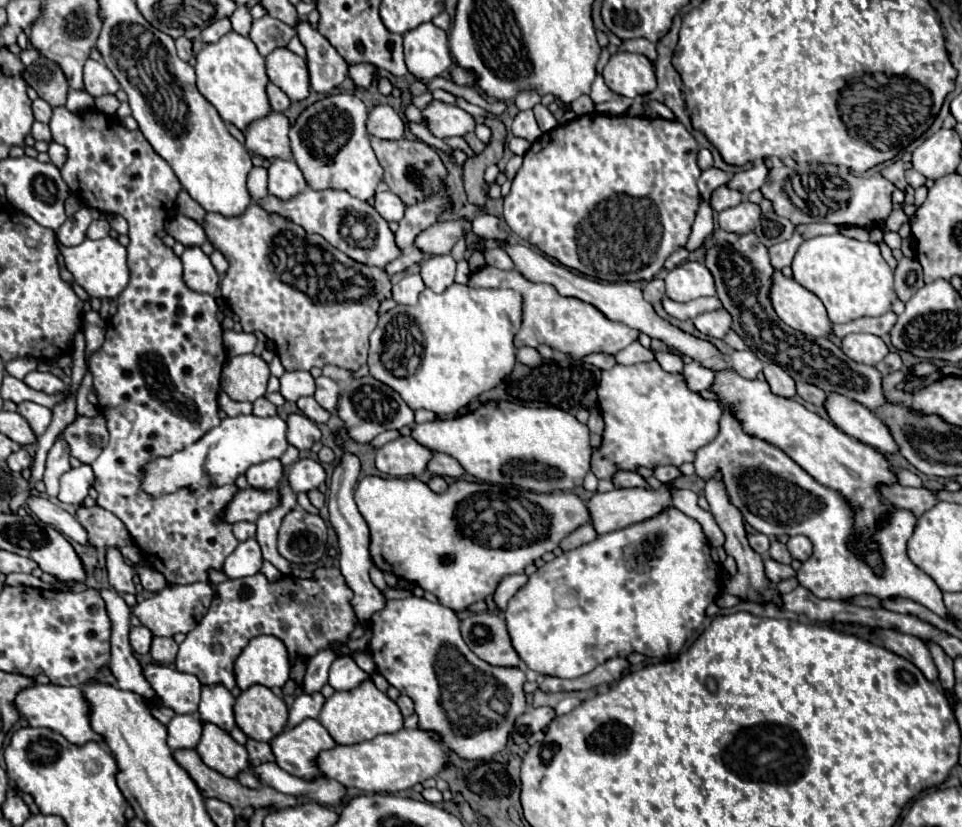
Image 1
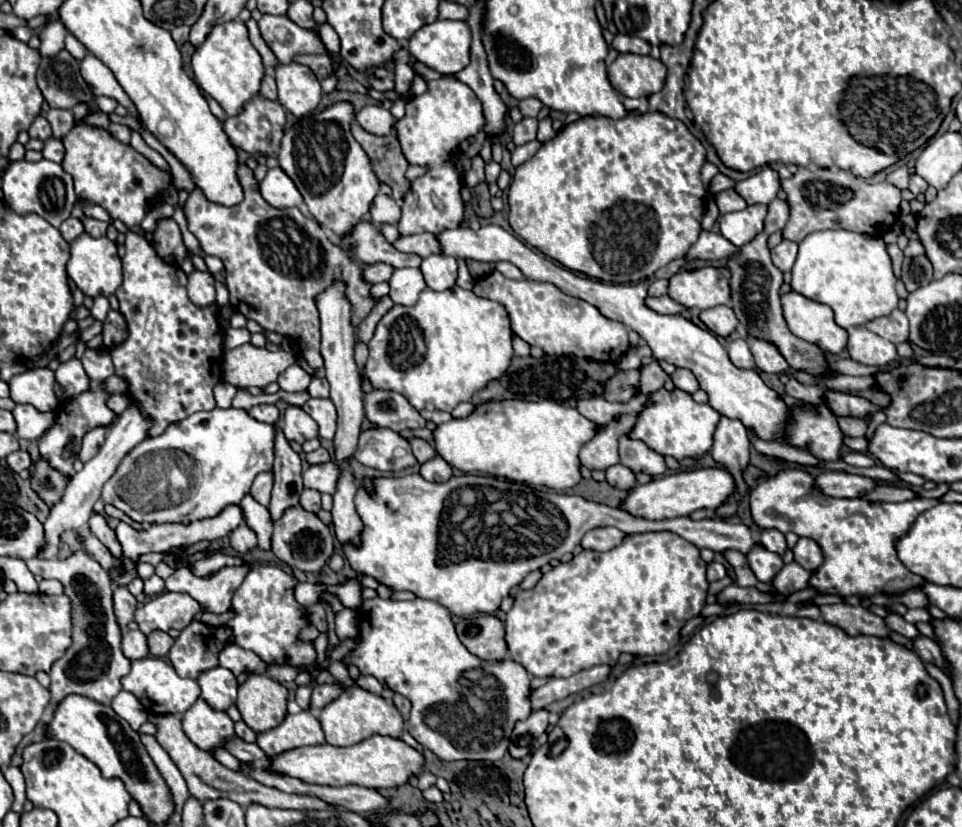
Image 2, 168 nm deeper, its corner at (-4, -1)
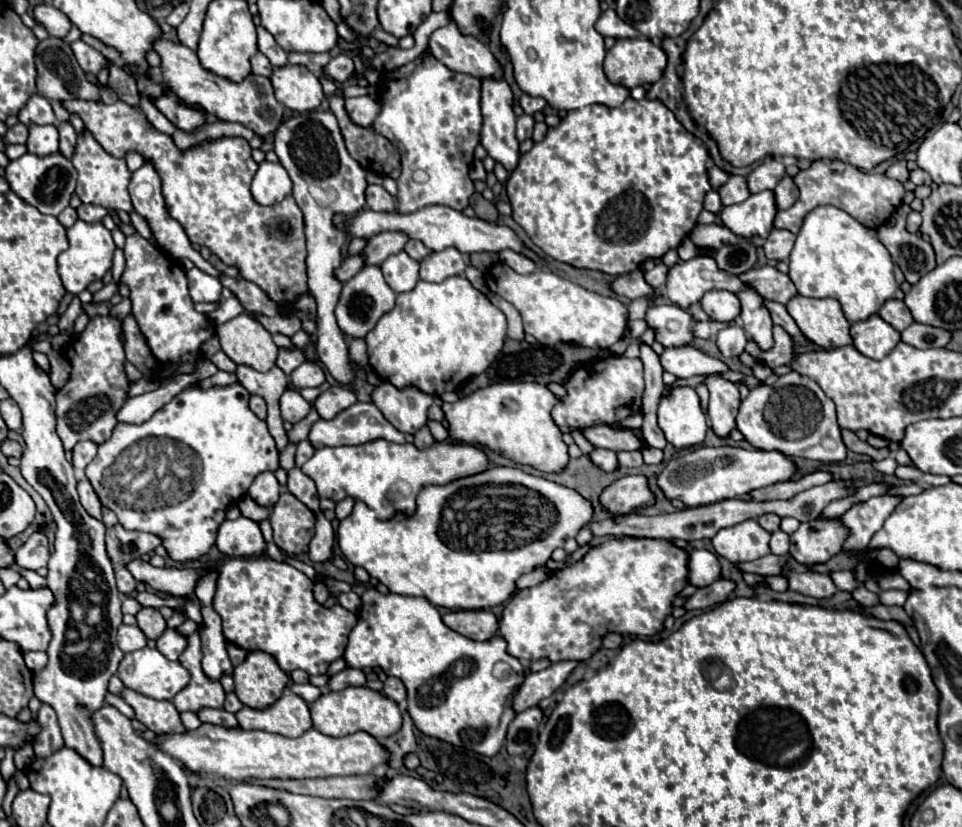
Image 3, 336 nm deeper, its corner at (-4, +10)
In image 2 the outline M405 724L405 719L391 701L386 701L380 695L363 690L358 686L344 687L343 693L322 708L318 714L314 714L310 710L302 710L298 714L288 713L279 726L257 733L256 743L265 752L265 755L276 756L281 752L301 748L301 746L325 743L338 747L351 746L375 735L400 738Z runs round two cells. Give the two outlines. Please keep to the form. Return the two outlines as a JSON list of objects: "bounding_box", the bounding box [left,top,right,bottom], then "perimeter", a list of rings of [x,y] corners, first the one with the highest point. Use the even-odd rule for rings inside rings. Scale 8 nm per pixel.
[{"bounding_box":[317,686,406,747],"perimeter":[[[358,686],[344,687],[343,693],[322,708],[317,717],[321,723],[326,743],[338,747],[358,744],[375,735],[400,738],[406,724],[405,719],[391,701],[386,701],[380,695],[363,690]]]},{"bounding_box":[256,710,326,756],"perimeter":[[[302,710],[298,714],[286,714],[279,726],[257,733],[256,743],[265,755],[276,756],[293,748],[325,744],[326,741],[317,714]]]}]

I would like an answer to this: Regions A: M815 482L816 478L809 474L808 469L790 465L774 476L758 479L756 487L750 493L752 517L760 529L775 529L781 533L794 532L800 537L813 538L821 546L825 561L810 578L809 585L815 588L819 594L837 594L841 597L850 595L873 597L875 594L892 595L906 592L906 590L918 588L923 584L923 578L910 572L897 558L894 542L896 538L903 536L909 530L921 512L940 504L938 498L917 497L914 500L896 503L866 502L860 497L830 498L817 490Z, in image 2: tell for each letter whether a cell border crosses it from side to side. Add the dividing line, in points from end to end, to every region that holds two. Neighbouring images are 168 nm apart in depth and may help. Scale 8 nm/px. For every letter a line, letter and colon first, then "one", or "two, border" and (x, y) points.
A: one

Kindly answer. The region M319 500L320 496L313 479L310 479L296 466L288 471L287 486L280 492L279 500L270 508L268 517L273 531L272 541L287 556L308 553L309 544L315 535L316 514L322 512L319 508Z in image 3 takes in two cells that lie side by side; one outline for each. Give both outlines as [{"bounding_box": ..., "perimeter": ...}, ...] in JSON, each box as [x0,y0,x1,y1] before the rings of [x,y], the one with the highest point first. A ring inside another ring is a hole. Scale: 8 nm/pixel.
[{"bounding_box":[286,466,322,514],"perimeter":[[[296,466],[288,471],[288,481],[286,490],[297,497],[301,503],[309,507],[314,514],[322,512],[319,508],[320,496],[313,479],[310,479],[300,468]]]},{"bounding_box":[270,489,316,556],"perimeter":[[[286,489],[280,492],[279,500],[270,508],[273,538],[277,547],[287,556],[308,553],[309,544],[315,535],[316,514]]]}]

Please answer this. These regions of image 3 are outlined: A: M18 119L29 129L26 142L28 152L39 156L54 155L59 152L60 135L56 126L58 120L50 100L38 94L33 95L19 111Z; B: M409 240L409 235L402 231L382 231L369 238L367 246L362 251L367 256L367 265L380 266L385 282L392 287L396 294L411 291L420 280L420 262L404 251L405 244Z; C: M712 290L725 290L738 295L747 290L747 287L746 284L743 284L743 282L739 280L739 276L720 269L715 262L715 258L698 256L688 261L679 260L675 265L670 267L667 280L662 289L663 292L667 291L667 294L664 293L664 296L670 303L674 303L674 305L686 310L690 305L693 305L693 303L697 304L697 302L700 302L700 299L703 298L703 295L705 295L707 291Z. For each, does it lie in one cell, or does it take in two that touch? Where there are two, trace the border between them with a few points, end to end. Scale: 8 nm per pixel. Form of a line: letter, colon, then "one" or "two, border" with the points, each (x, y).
A: two, border (55, 124), (31, 124), (27, 127)
B: two, border (403, 250), (390, 254), (379, 265)
C: one

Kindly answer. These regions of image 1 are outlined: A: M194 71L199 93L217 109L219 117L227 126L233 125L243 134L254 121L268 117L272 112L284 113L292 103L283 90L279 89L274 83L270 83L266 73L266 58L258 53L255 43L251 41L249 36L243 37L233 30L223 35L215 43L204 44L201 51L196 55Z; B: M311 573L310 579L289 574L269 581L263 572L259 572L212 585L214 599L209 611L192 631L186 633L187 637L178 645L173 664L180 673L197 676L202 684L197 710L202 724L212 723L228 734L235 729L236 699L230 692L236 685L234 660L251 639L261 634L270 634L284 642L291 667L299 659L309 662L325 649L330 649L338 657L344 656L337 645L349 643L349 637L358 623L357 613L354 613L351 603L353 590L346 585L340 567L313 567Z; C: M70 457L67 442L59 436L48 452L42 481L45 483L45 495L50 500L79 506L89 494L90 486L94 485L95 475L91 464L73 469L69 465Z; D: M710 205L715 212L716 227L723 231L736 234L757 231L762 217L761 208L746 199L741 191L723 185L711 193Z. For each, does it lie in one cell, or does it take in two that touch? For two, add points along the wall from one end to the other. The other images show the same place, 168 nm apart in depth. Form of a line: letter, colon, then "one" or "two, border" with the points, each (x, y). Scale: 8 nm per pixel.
A: two, border (269, 81), (265, 92), (272, 111)
B: two, border (202, 686), (204, 684), (220, 684), (229, 691)
C: two, border (72, 468), (59, 479), (57, 500)
D: two, border (745, 197), (739, 204), (724, 208), (715, 215)

